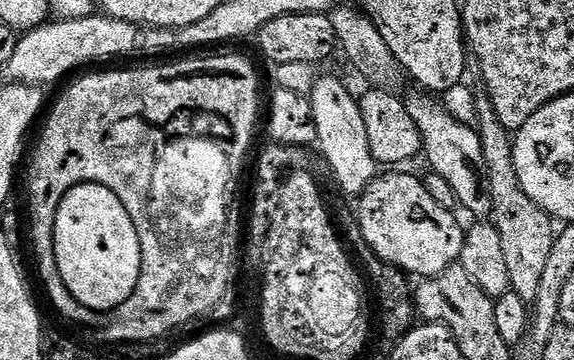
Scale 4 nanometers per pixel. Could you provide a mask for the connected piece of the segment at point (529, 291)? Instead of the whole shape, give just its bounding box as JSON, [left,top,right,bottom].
[476,105,556,304]

